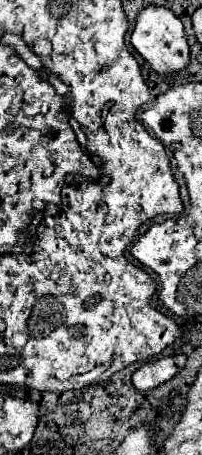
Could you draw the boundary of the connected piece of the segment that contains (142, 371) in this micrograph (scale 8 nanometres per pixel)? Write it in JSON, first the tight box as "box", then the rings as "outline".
{"box":[132,353,186,391],"outline":[[[182,353],[172,355],[172,357],[160,357],[160,359],[148,361],[140,369],[134,371],[132,385],[138,391],[154,389],[154,387],[166,383],[168,379],[172,379],[176,373],[180,373],[184,365],[186,365],[186,355],[182,355]]]}

